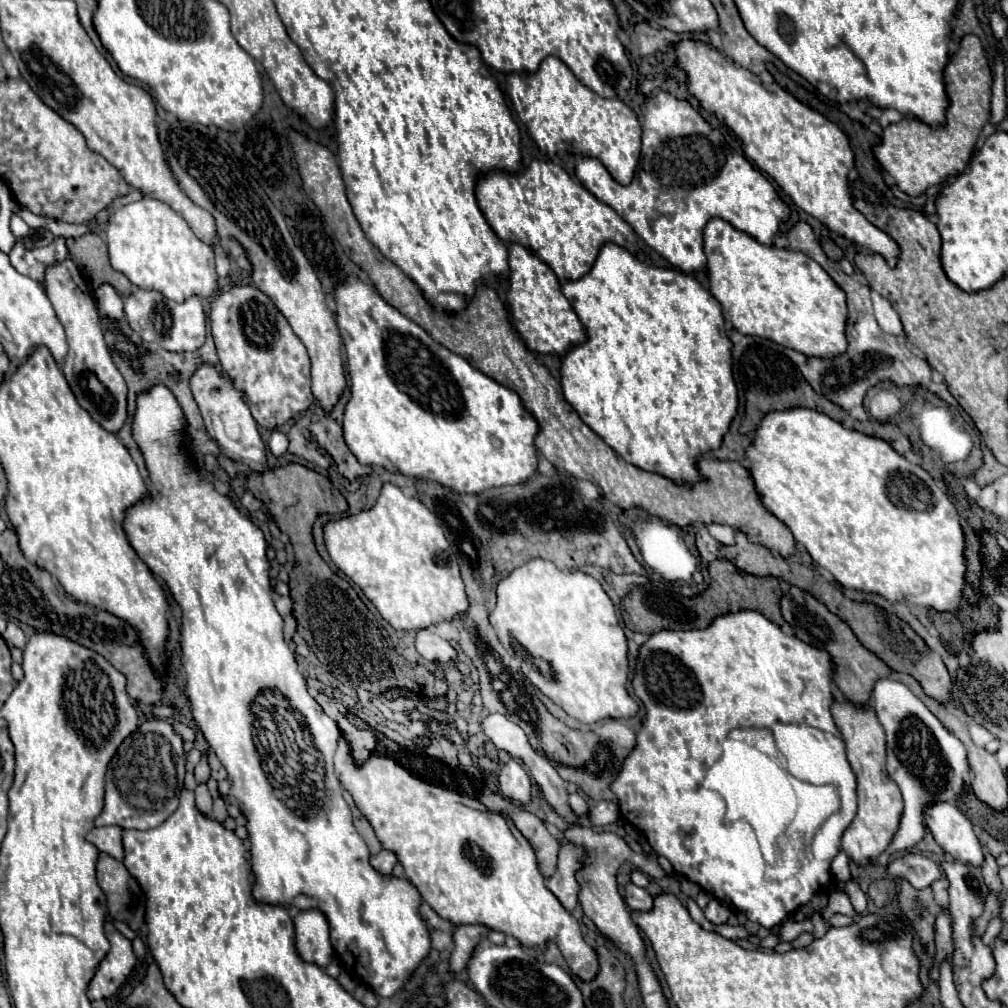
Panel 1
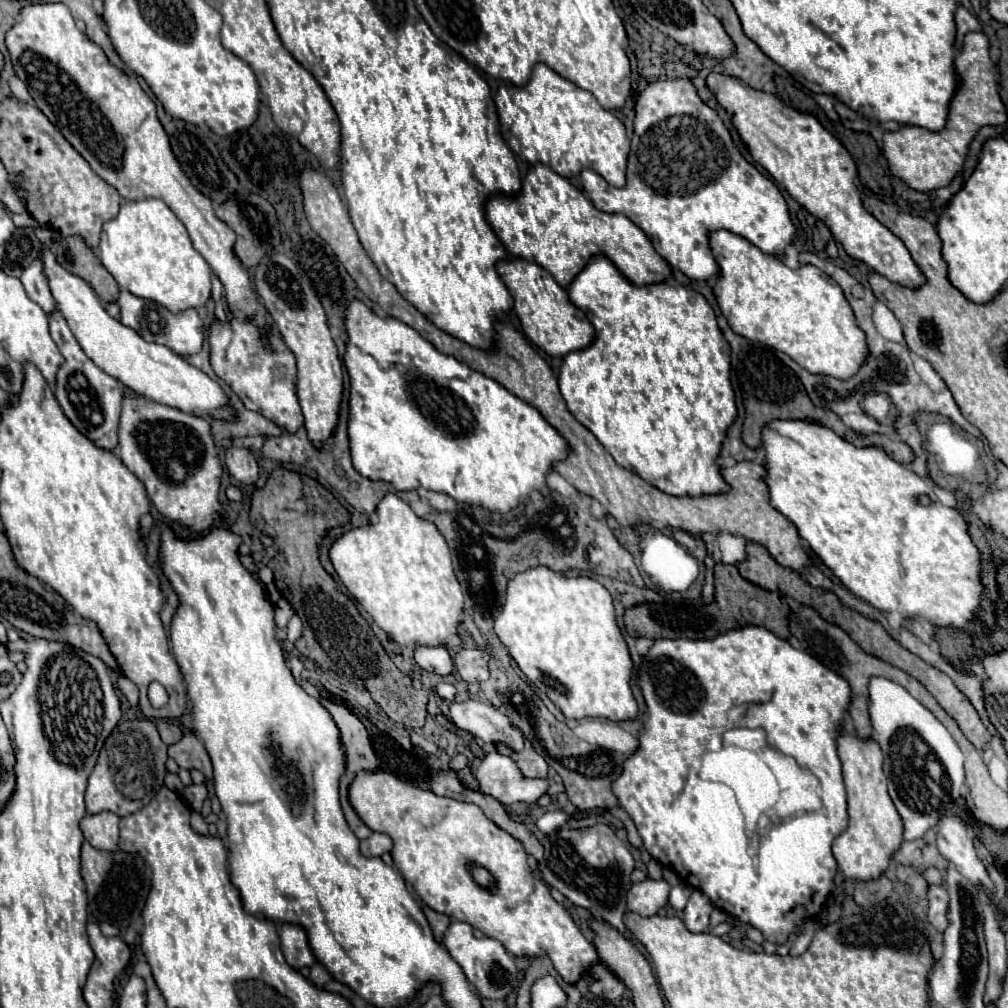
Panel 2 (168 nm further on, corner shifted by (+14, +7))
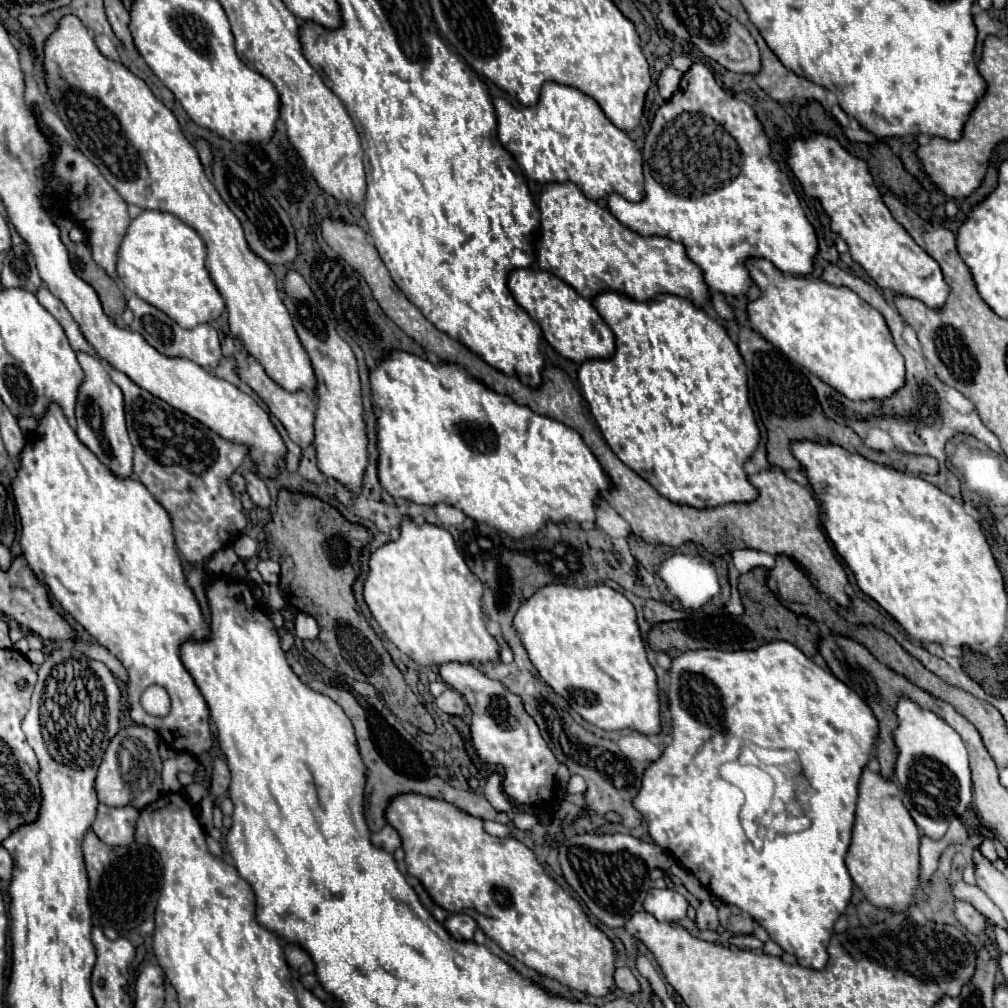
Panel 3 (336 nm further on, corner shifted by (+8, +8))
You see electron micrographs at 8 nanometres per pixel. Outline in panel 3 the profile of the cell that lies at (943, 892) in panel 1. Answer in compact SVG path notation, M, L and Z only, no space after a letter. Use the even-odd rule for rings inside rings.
M956 901L956 907L954 907L954 913L958 917L958 921L972 933L984 933L988 929L988 919L978 913L972 905L964 903L964 901Z

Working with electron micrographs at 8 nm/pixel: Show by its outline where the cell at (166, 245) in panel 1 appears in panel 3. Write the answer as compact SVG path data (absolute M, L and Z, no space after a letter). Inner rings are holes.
M142 211L130 223L118 257L118 279L136 297L172 317L182 329L212 323L224 313L224 299L204 267L204 241L178 217L160 211Z

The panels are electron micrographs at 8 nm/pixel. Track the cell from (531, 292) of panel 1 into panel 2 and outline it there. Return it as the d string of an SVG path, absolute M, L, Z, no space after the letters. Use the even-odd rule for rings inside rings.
M514 258L500 260L496 264L496 270L504 280L508 292L512 294L514 312L520 320L524 334L536 348L544 350L548 356L564 356L572 350L582 350L590 344L590 340L594 338L594 328L590 320L582 310L570 304L566 290L560 288L542 266L524 258Z

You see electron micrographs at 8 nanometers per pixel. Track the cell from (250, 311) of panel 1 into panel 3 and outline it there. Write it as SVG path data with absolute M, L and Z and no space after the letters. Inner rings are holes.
M248 355L248 369L242 369L238 367L238 375L262 397L262 401L270 407L270 413L274 413L280 423L286 427L290 439L300 445L302 449L306 449L308 445L312 445L314 441L314 411L316 411L316 399L314 399L314 393L308 393L308 391L298 391L298 393L288 393L284 391L280 385L276 385L268 375L266 371Z

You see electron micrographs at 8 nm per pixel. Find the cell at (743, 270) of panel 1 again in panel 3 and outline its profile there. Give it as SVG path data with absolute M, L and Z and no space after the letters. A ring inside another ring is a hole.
M750 259L748 269L756 287L760 289L760 297L748 303L750 323L766 341L778 347L788 359L800 363L812 375L820 377L824 383L828 383L832 389L836 389L852 401L884 401L894 397L896 391L904 387L904 357L896 349L884 317L864 299L860 299L852 289L832 287L828 283L814 281L808 277L784 275L766 259Z

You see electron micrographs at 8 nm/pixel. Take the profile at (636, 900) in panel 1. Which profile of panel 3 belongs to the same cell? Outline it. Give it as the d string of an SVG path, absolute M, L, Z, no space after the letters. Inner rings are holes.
M650 889L644 901L644 909L658 921L682 921L686 917L688 901L674 889Z

